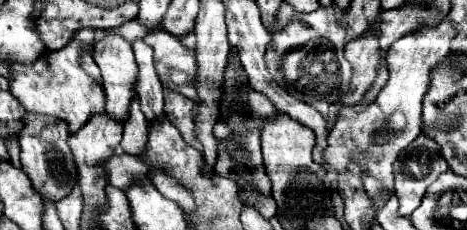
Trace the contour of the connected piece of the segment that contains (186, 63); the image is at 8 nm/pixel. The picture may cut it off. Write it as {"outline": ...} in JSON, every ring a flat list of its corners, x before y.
{"outline":[[151,31,147,37,143,37,149,47,155,51,155,69,161,79,161,83,193,101,197,101,195,93,195,51,189,51,181,45,179,39,165,31]]}

